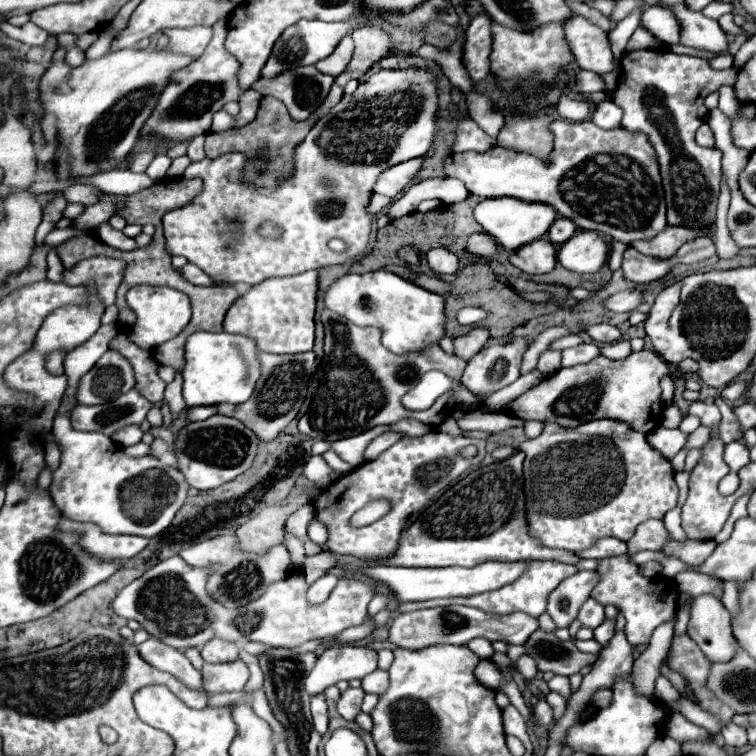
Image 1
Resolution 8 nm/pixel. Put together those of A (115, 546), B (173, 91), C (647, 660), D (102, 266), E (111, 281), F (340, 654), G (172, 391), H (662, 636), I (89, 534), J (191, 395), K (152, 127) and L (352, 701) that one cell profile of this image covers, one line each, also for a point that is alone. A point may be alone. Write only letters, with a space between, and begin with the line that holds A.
A I
B K
C H
D E
F
G
J
L

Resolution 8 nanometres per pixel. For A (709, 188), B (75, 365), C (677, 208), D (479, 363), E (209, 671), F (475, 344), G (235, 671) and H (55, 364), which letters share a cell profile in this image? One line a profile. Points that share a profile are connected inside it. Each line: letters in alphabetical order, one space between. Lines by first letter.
A C
B
D
E G
F
H

